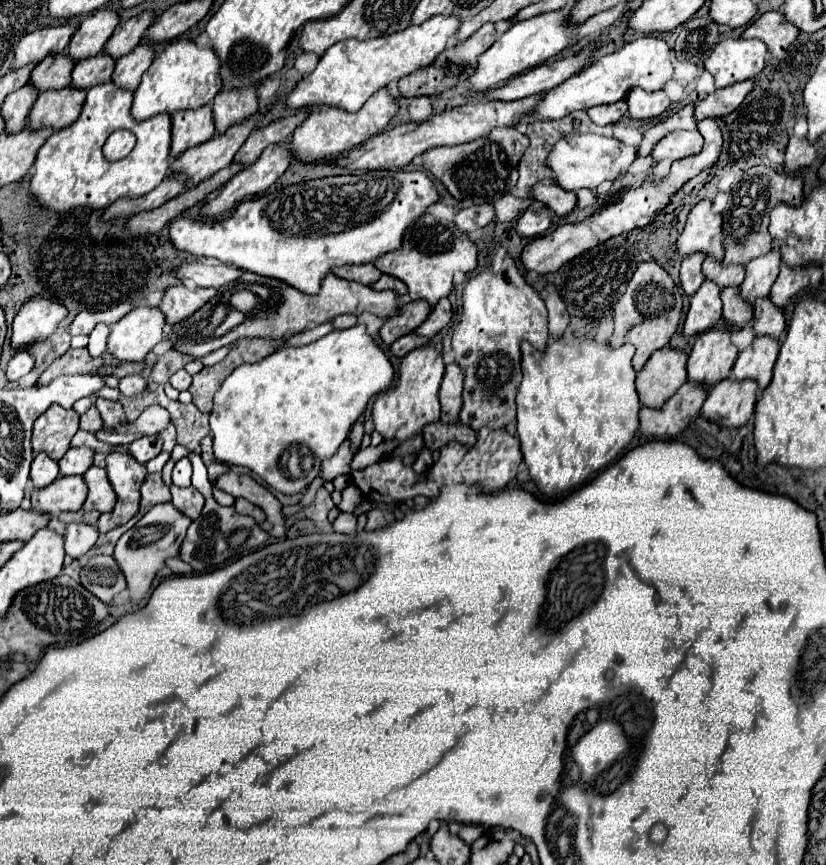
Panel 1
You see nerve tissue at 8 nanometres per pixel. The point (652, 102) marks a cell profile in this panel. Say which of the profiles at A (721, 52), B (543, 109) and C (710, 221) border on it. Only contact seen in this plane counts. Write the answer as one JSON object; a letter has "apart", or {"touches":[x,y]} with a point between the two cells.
{"A":"apart","B":{"touches":[643,89]},"C":"apart"}

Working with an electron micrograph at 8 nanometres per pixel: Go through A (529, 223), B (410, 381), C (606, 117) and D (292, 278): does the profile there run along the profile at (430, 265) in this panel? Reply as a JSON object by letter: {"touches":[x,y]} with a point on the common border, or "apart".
{"A":"apart","B":"apart","C":"apart","D":{"touches":[401,238]}}

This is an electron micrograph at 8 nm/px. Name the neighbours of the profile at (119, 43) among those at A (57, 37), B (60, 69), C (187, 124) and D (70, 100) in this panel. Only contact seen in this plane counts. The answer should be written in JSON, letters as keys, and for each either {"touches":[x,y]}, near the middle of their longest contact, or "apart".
{"A":"apart","B":"apart","C":"apart","D":"apart"}

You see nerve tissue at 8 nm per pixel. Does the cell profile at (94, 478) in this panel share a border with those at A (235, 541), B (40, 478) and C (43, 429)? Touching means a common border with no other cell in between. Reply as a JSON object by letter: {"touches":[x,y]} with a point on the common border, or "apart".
{"A":"apart","B":"apart","C":"apart"}

